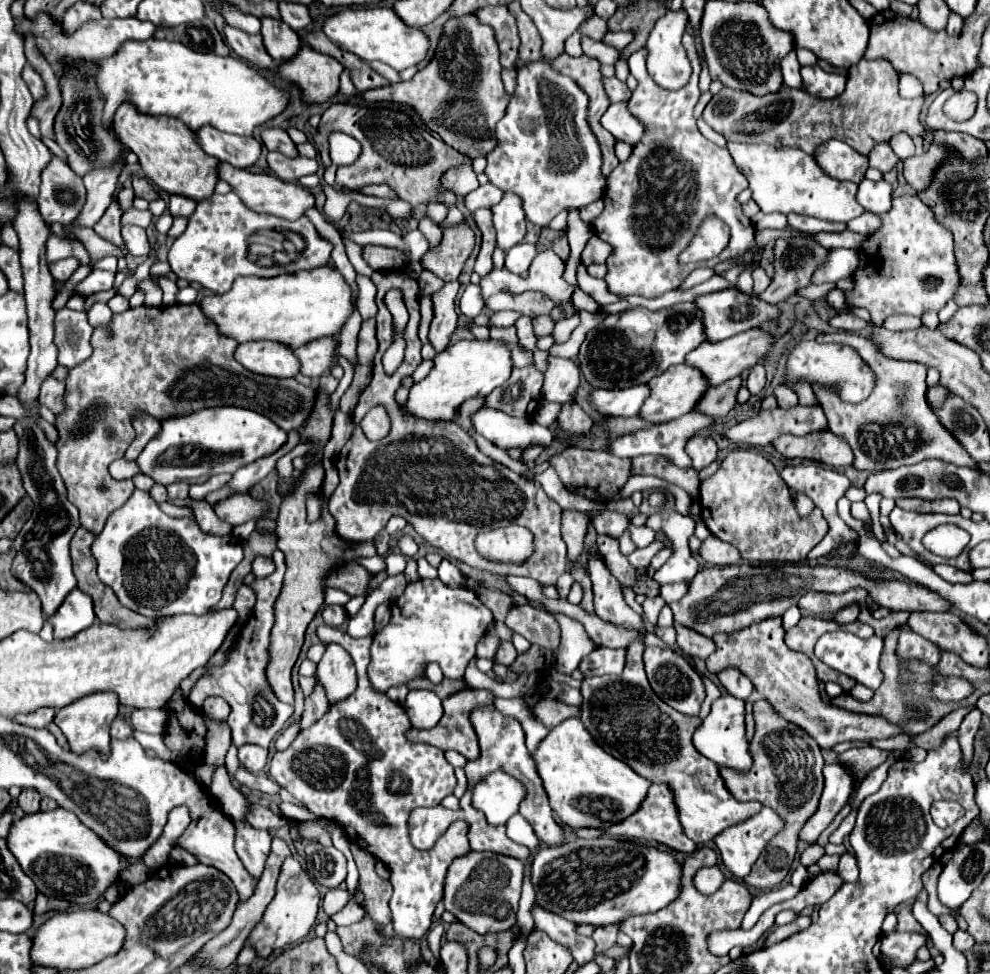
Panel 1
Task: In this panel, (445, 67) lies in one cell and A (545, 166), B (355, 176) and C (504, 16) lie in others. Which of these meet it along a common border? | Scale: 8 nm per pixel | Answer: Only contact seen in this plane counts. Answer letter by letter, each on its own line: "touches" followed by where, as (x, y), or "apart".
A: touches (495, 126)
B: touches (408, 108)
C: touches (494, 36)

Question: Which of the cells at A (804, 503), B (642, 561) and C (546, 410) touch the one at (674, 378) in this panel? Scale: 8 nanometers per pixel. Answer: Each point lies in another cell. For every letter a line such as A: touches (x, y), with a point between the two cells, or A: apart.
A: apart
B: apart
C: apart

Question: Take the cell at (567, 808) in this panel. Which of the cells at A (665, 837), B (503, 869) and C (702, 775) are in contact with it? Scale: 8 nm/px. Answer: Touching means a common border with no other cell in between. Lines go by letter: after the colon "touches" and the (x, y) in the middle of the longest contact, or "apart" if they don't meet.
A: touches (632, 813)
B: apart
C: touches (610, 753)

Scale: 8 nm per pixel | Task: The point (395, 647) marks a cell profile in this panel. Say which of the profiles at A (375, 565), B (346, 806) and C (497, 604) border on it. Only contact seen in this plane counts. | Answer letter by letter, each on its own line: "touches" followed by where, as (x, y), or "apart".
A: apart
B: touches (368, 669)
C: touches (485, 605)

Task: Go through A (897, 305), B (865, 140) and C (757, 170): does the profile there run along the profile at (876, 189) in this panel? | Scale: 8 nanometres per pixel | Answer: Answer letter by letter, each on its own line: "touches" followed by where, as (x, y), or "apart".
A: touches (890, 207)
B: apart
C: touches (857, 200)

